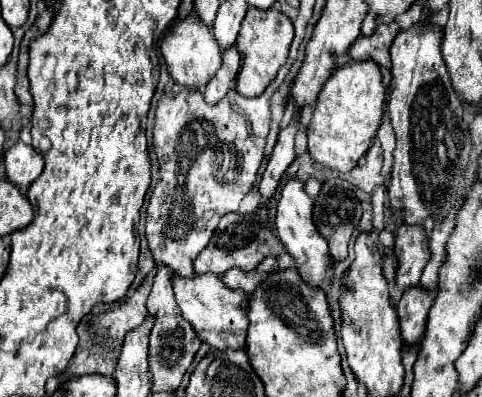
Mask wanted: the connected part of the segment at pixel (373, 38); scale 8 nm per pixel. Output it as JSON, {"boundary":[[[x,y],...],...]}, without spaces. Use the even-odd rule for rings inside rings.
{"boundary":[[[380,23],[372,35],[360,35],[354,45],[348,51],[350,59],[372,59],[382,67],[390,67],[388,63],[388,51],[392,45],[392,39],[400,31],[398,23]]]}

